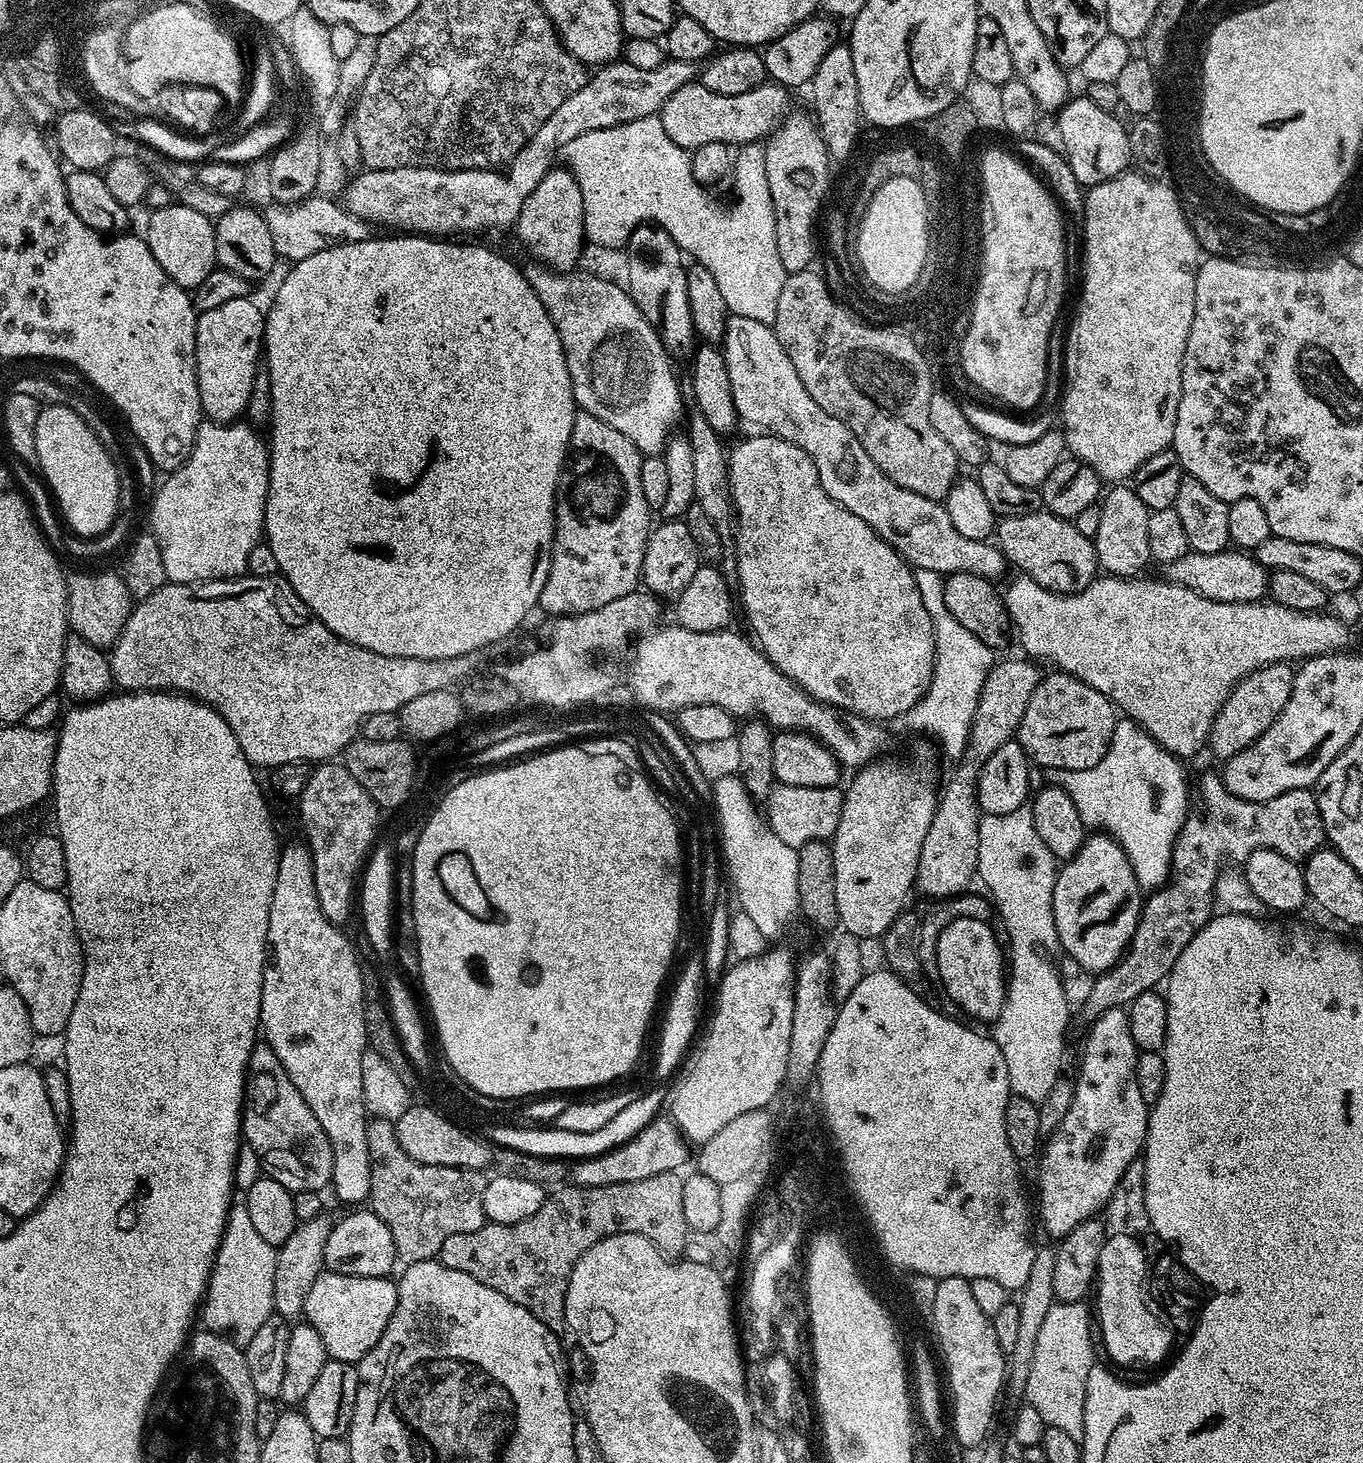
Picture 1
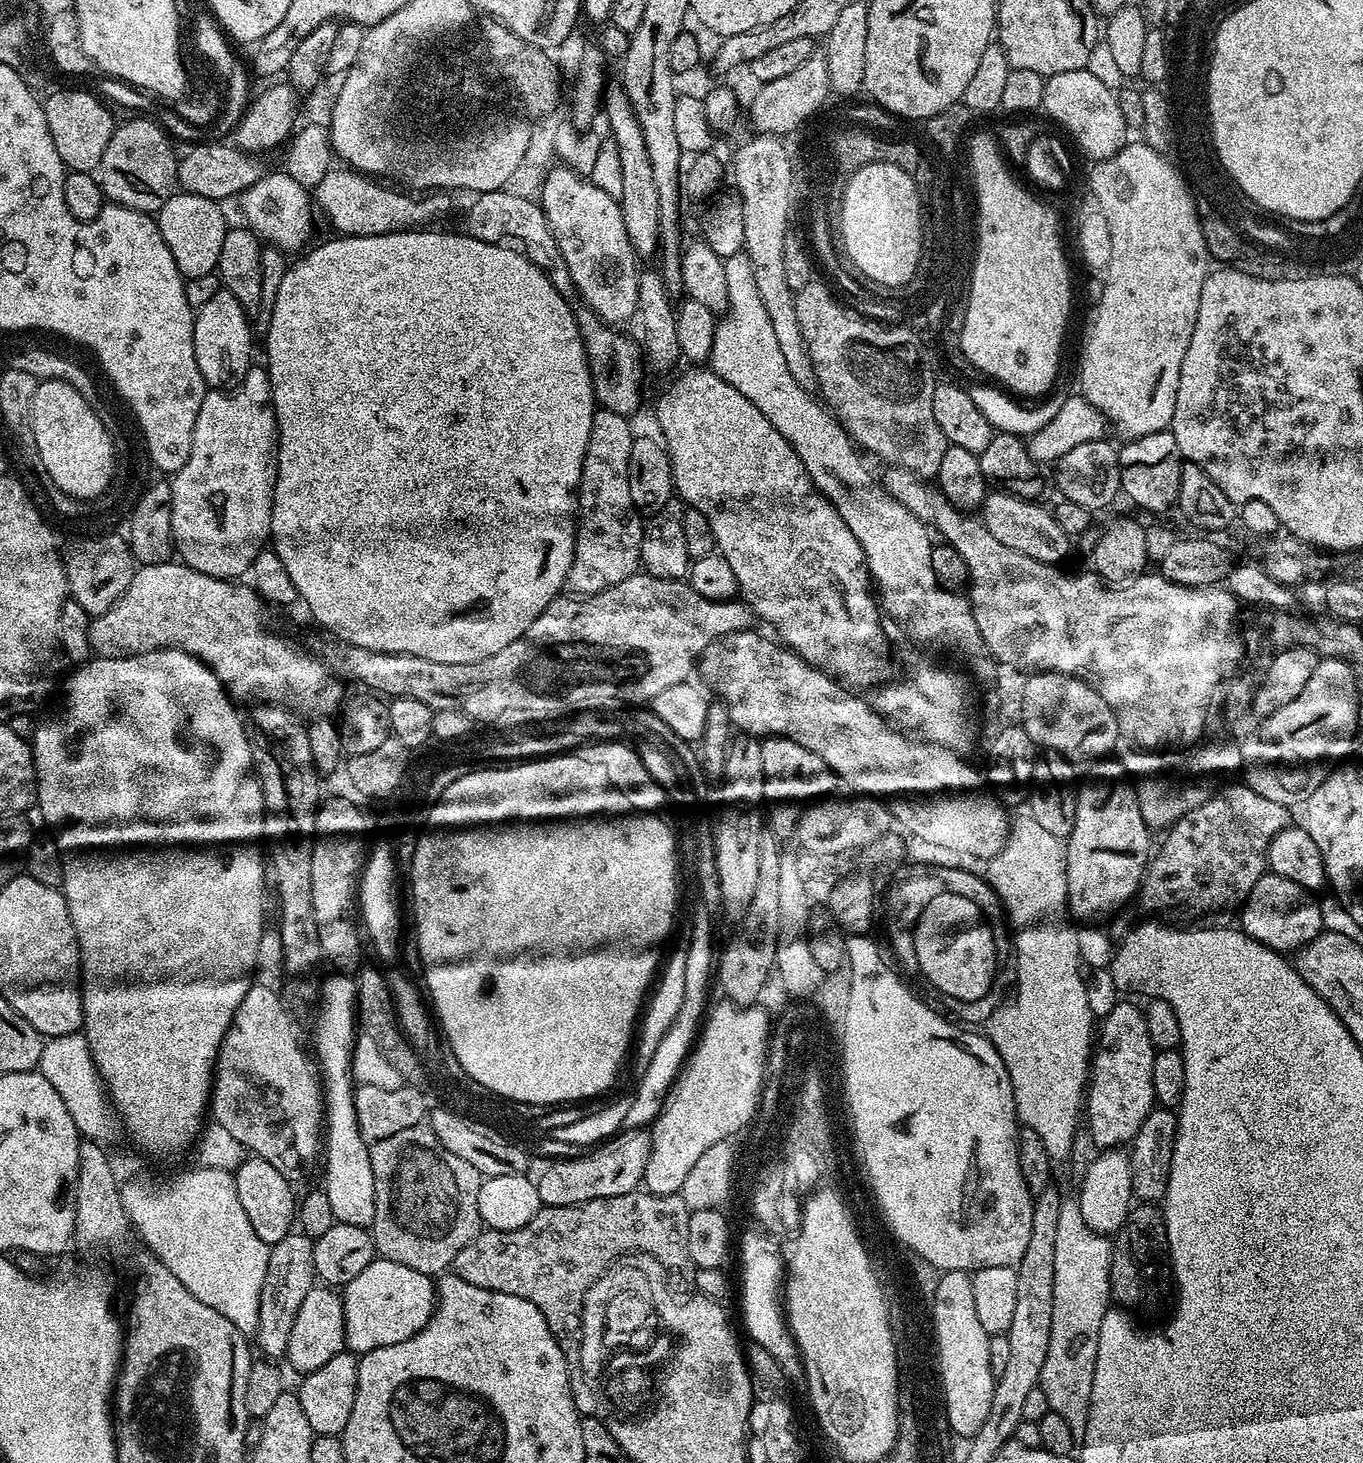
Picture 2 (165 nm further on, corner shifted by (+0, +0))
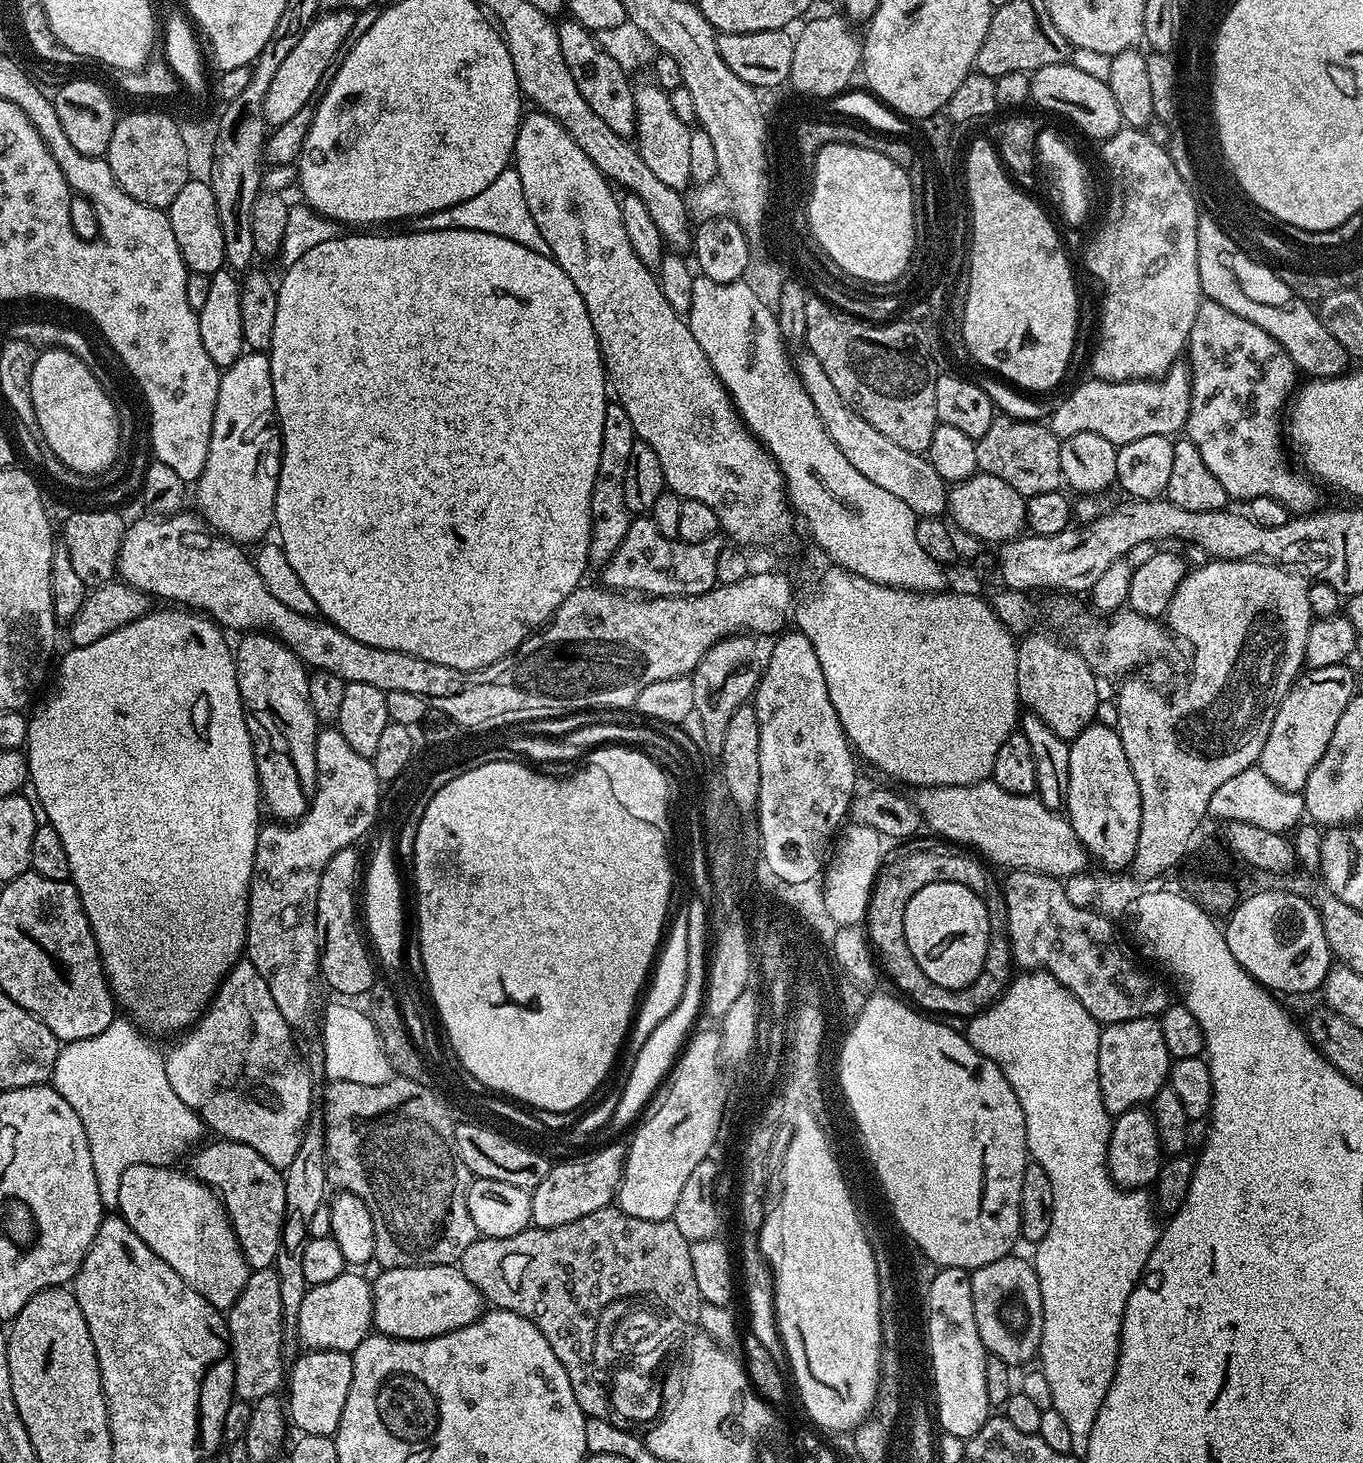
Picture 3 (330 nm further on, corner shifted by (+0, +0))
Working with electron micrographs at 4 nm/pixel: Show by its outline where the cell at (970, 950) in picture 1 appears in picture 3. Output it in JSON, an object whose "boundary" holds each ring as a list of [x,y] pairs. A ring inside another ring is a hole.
{"boundary":[[[934,882],[919,890],[906,908],[905,936],[915,961],[922,968],[930,982],[948,988],[962,988],[970,986],[979,976],[983,963],[986,961],[989,937],[994,929],[988,918],[988,911],[979,892],[972,892],[964,885],[954,882]]]}

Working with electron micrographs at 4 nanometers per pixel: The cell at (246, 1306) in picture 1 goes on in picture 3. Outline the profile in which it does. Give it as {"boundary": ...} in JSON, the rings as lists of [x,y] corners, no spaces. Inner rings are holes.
{"boundary":[[[135,1164],[130,1166],[122,1174],[122,1186],[118,1186],[118,1212],[124,1220],[170,1266],[189,1284],[206,1302],[221,1310],[232,1307],[233,1302],[242,1294],[246,1286],[250,1269],[246,1258],[240,1249],[240,1243],[236,1240],[236,1235],[232,1229],[232,1224],[228,1220],[228,1213],[224,1211],[224,1205],[220,1203],[220,1197],[212,1191],[208,1185],[197,1180],[195,1176],[187,1171],[175,1172],[175,1167],[159,1168],[149,1164]]]}

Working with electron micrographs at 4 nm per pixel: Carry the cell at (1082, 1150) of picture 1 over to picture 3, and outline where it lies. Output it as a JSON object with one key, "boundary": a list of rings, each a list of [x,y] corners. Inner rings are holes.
{"boundary":[[[1147,1016],[1109,1024],[1098,1042],[1098,1078],[1102,1102],[1109,1114],[1119,1114],[1152,1102],[1168,1079],[1173,1059],[1162,1038],[1159,1019]]]}

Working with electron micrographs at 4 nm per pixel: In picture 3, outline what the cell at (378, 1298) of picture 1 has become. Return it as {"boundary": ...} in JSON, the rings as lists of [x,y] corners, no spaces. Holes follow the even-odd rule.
{"boundary":[[[427,1264],[421,1268],[386,1268],[379,1273],[381,1276],[377,1280],[371,1281],[372,1285],[372,1323],[375,1331],[381,1336],[391,1336],[394,1340],[429,1340],[435,1336],[441,1336],[447,1332],[458,1330],[462,1326],[470,1326],[475,1320],[479,1320],[486,1308],[486,1301],[480,1295],[480,1291],[474,1286],[474,1282],[470,1282],[470,1278],[466,1278],[466,1274],[462,1274],[459,1267],[450,1264]]]}

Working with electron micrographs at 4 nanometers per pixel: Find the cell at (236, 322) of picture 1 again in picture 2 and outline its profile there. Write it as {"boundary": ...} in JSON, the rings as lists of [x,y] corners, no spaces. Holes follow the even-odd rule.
{"boundary":[[[221,290],[206,302],[206,306],[195,309],[192,321],[192,341],[194,358],[202,374],[205,385],[212,390],[224,390],[235,385],[248,373],[253,363],[250,354],[252,345],[252,326],[249,313],[226,290]]]}

